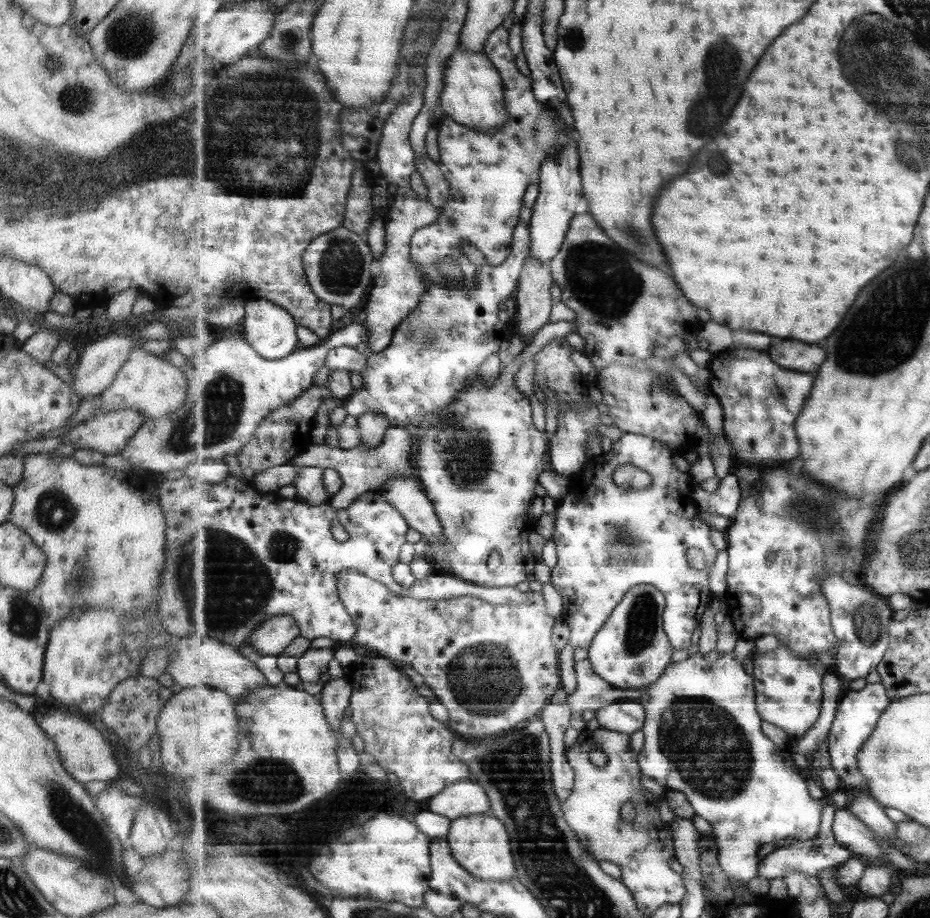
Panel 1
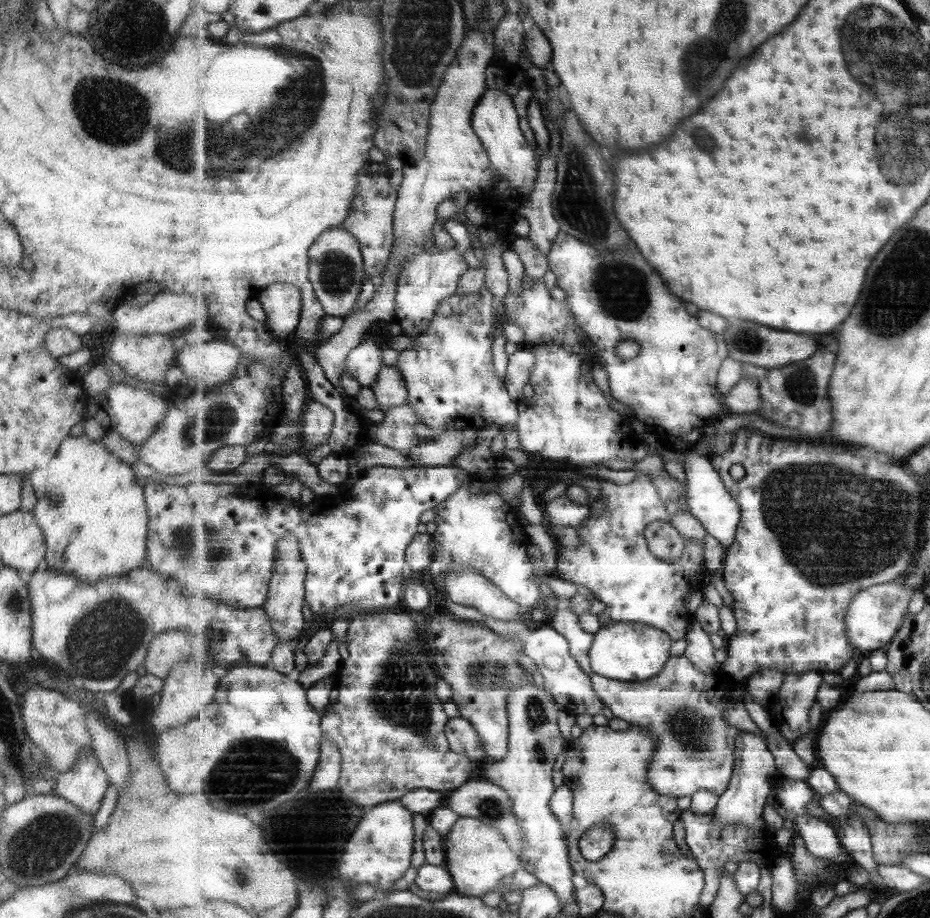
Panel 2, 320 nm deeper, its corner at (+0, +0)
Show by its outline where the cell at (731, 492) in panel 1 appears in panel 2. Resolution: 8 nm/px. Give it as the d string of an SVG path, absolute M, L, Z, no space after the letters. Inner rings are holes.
M686 452L684 467L686 471L686 503L690 512L697 517L707 533L712 538L719 541L722 547L727 550L734 545L738 526L742 517L742 510L739 504L733 498L729 489L725 485L721 475L715 469L709 456L698 455Z

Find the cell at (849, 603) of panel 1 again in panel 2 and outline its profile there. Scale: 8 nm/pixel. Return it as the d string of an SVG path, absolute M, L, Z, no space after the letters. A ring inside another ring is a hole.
M901 580L876 584L862 590L851 602L847 613L847 634L852 643L863 652L886 649L893 637L898 633L905 618L909 614L909 604L913 600L913 589Z

